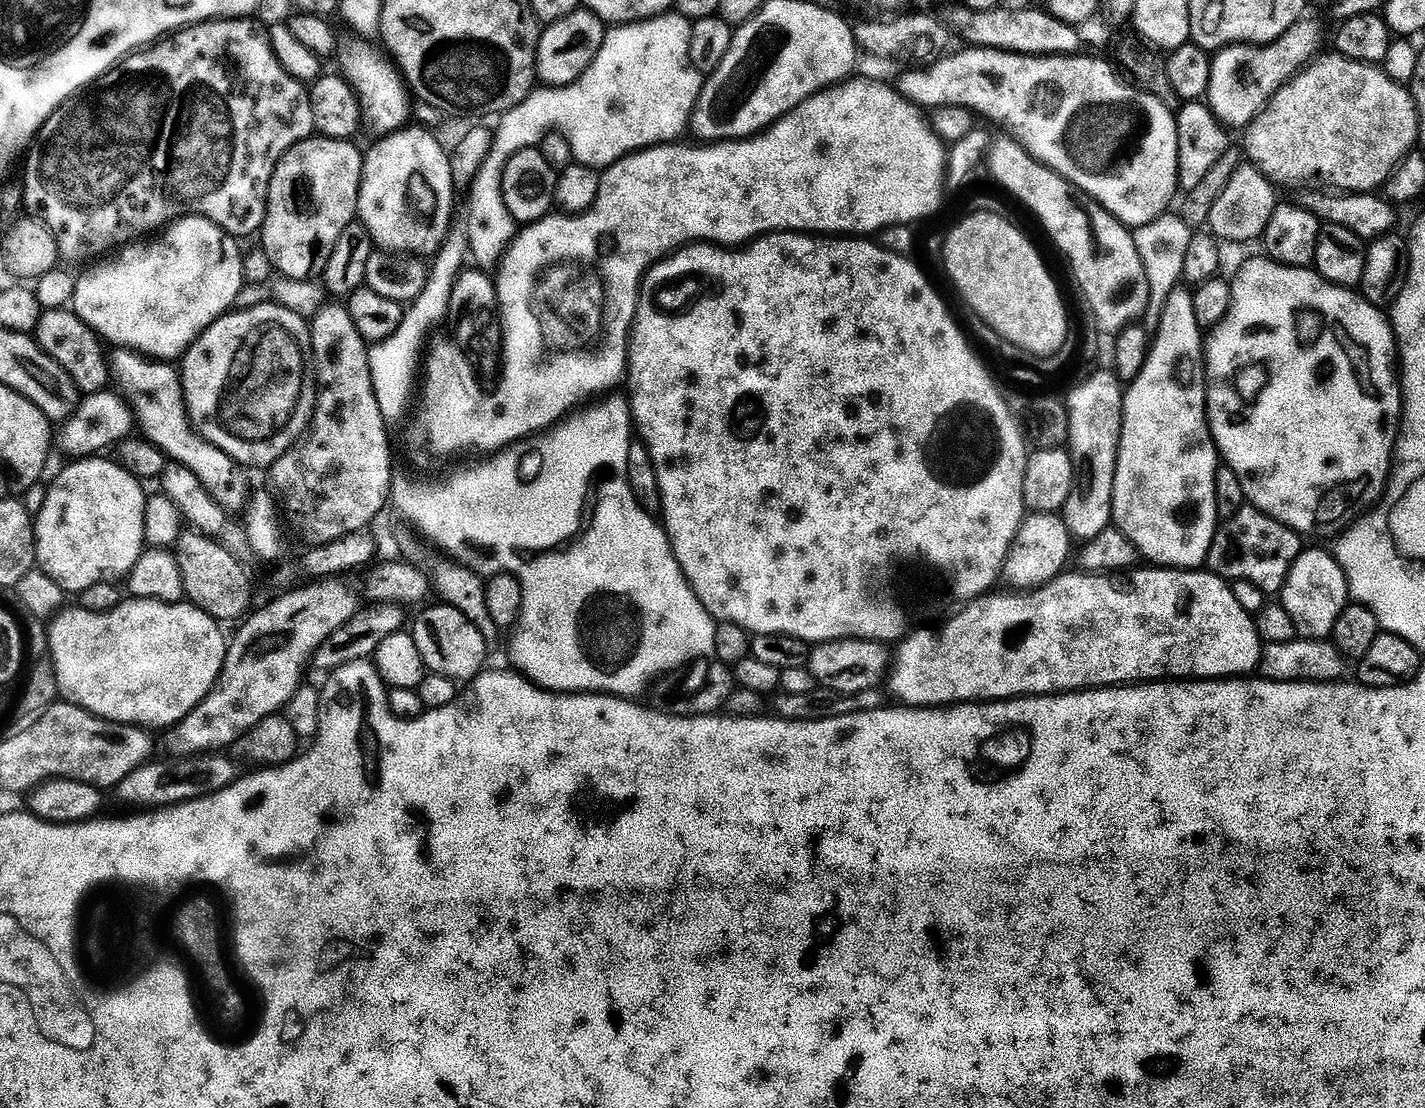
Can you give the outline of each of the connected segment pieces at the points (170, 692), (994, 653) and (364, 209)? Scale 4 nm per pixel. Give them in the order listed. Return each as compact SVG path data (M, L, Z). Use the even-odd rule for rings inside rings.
M125 599L110 614L94 614L79 606L65 607L47 625L48 647L56 667L61 697L113 724L135 724L145 729L175 726L189 716L216 686L229 641L221 625L193 604L162 604L157 600Z
M1170 568L1152 571L1156 572L1145 574L1144 585L1137 592L1127 592L1126 589L1119 588L1112 581L1115 579L1108 574L1089 574L1079 570L1073 570L1073 572L1068 570L1054 577L1048 584L1042 584L1038 588L1024 590L1016 594L1020 596L977 595L971 604L961 607L943 625L945 628L941 632L916 632L909 640L901 642L900 649L894 652L894 659L891 661L890 671L886 676L886 688L888 684L893 698L896 699L893 701L899 702L901 705L910 708L938 708L973 702L1015 700L1026 696L1054 696L1065 692L1082 692L1097 688L1135 686L1141 682L1183 682L1186 680L1248 678L1259 669L1262 641L1256 629L1253 613L1242 610L1242 606L1238 606L1238 598L1234 598L1232 584L1229 581L1224 580L1221 576L1215 576L1210 570Z
M405 126L399 132L377 139L364 156L364 177L360 179L359 223L386 252L411 252L435 257L454 224L450 152L424 128Z

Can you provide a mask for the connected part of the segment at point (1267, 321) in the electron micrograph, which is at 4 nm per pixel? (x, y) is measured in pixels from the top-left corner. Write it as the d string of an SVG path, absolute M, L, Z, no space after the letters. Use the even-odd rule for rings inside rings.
M1250 258L1240 268L1238 279L1240 281L1232 284L1232 305L1227 319L1213 329L1206 340L1206 371L1210 385L1208 427L1212 430L1212 440L1216 444L1219 459L1232 468L1234 474L1238 474L1247 503L1251 507L1262 510L1270 518L1301 534L1312 532L1315 528L1320 532L1332 532L1343 520L1355 521L1356 512L1364 512L1371 504L1378 503L1380 495L1383 492L1385 495L1390 484L1396 442L1404 415L1404 394L1398 375L1396 337L1392 335L1389 317L1365 300L1363 295L1339 288L1311 267L1287 268L1285 264L1278 264L1275 260ZM1343 488L1352 488L1352 496L1356 501L1340 500L1336 492Z

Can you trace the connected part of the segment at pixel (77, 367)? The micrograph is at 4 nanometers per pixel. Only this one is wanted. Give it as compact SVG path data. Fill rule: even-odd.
M68 308L45 311L36 327L34 339L40 349L55 362L57 369L69 381L72 379L81 388L81 393L102 392L109 387L109 359L106 354L104 356L104 350L98 344L100 343L99 337L89 328L88 323L76 315L75 311Z

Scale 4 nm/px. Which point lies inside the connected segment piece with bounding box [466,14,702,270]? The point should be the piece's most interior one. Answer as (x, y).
(640, 92)

